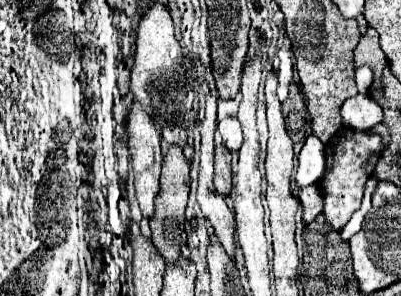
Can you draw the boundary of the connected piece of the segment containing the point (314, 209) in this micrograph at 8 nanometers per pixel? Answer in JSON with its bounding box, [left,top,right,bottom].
[299,185,323,223]

